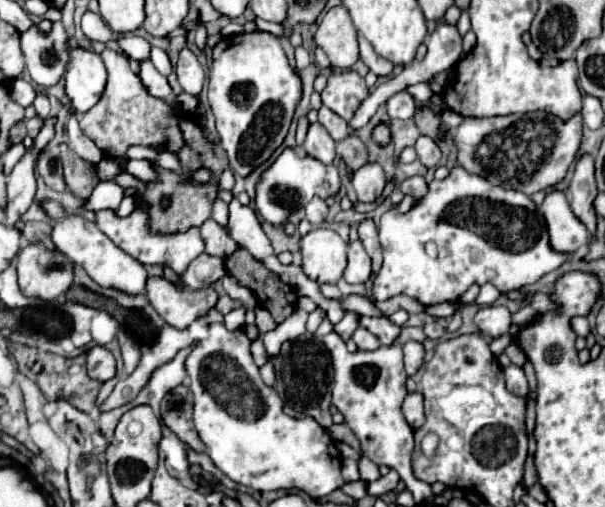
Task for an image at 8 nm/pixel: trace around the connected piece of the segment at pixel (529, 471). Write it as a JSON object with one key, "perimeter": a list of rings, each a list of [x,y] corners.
{"perimeter":[[[529,455],[529,457],[527,457],[527,461],[525,461],[523,483],[525,483],[525,487],[531,487],[535,481],[537,481],[537,469],[535,469],[535,465],[533,465],[533,457]]]}

